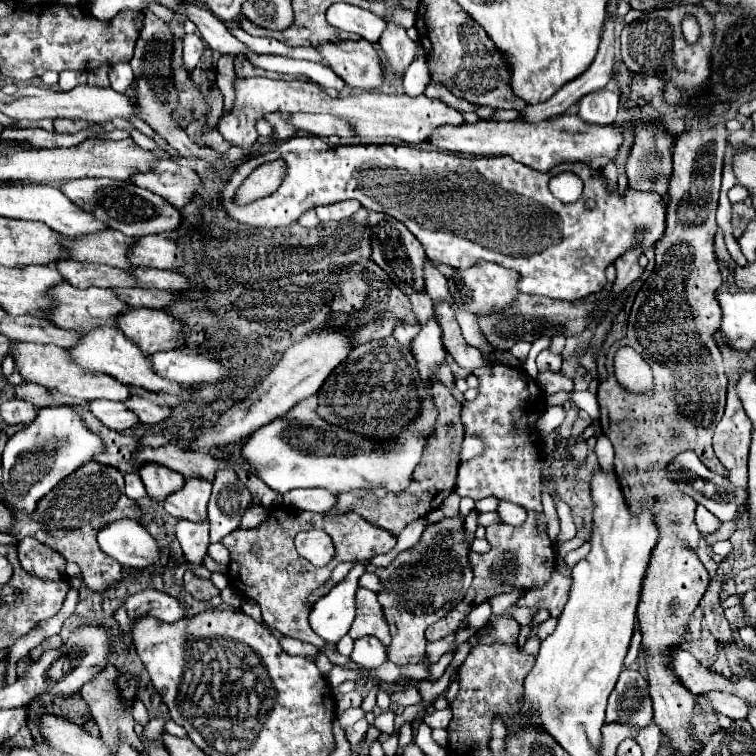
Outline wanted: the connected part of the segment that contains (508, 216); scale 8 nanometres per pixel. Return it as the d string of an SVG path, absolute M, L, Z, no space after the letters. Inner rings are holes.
M294 135L286 141L280 141L274 151L266 155L256 155L246 159L246 163L238 165L222 193L220 205L230 219L240 225L262 227L262 229L280 229L300 219L308 209L356 199L368 211L382 211L398 221L402 221L418 241L422 241L424 251L430 261L442 261L452 267L470 267L476 259L494 261L502 267L514 269L522 275L518 289L530 295L544 295L558 301L578 301L592 293L598 293L606 285L604 269L622 257L626 251L640 247L642 253L648 253L656 247L662 233L666 233L666 197L654 195L652 191L638 191L626 187L624 195L618 189L610 189L606 183L606 175L602 169L590 169L586 163L562 163L552 167L548 173L534 171L524 163L510 159L508 155L502 157L458 157L454 153L438 153L438 151L422 151L414 147L402 145L328 145L316 135ZM284 159L288 165L288 173L272 195L264 199L256 199L248 205L234 205L232 195L240 187L240 183L262 163ZM572 171L584 181L584 193L576 203L562 203L556 199L550 189L548 181L550 175ZM586 199L594 199L596 207L588 209Z

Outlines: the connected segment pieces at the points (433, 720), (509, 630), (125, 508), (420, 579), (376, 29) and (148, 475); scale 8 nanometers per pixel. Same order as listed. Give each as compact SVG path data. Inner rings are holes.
M446 707L446 709L442 709L442 711L434 711L434 713L426 713L426 715L424 715L424 723L428 723L432 729L434 729L434 727L446 729L448 723L450 723L450 719L452 719L450 707Z
M492 615L490 623L492 623L490 635L486 635L486 637L470 637L470 645L478 645L478 643L488 645L488 643L494 643L494 641L514 643L518 639L520 625L512 617L508 617L508 615Z
M90 461L72 475L68 475L62 483L58 483L58 487L54 487L54 491L50 491L38 503L38 509L30 517L16 515L10 533L16 539L24 539L30 535L58 551L68 561L78 563L84 575L84 583L94 591L104 591L110 583L118 581L122 565L100 551L96 535L98 529L104 527L108 521L116 521L122 517L138 519L136 503L124 495L122 473L114 467Z
M460 515L444 517L438 523L426 525L420 541L396 555L388 567L378 567L376 575L386 583L386 591L378 593L378 603L384 609L390 625L390 661L396 665L420 663L426 651L424 631L448 615L466 595L472 583L470 541L466 541L466 527Z
M334 3L330 7L330 11L326 13L326 19L334 27L338 27L342 31L358 33L360 37L364 37L370 43L376 43L378 37L382 35L382 31L386 29L384 19L376 17L374 13L370 13L362 7L354 7L350 3Z
M144 465L138 473L144 481L148 497L156 503L164 503L174 491L180 491L186 483L182 475L176 471L168 471L160 465Z

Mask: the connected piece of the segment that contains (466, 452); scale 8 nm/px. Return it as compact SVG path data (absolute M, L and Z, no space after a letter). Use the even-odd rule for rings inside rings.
M466 437L464 443L462 443L462 463L464 461L470 461L472 457L480 455L484 451L484 443L476 437Z

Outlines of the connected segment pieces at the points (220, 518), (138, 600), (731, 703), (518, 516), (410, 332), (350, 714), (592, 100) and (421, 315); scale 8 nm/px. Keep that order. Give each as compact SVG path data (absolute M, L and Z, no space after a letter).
M226 467L216 473L212 497L208 503L208 519L210 519L210 541L216 543L234 529L240 527L242 515L250 503L248 489L238 481L236 473Z
M156 589L138 591L138 593L130 595L124 605L126 605L132 621L146 613L152 617L158 617L166 623L176 623L176 621L188 617L188 605L184 599L172 597L172 595L168 595L164 591L156 591Z
M710 691L707 693L709 704L722 715L730 717L730 719L746 719L750 707L746 707L746 703L742 703L742 699L738 699L738 695L726 695L724 691Z
M500 501L498 513L500 513L500 519L502 519L504 523L508 523L508 525L520 527L522 521L526 521L526 509L524 509L524 507L518 507L518 505L514 505L514 503Z
M396 325L394 329L394 339L398 339L398 343L402 345L410 345L410 341L414 341L414 335L420 331L420 327L412 327L412 325Z
M348 709L348 711L344 711L342 713L342 717L340 717L340 725L344 727L344 729L348 729L348 727L352 727L358 719L362 719L364 717L364 711L362 709Z
M608 89L590 93L580 99L578 117L594 125L612 125L618 113L618 101L620 101L620 95Z
M414 293L410 297L410 301L412 301L412 311L414 311L416 319L418 319L418 325L426 323L426 319L430 319L430 315L434 315L432 301L430 301L430 297L426 293Z

